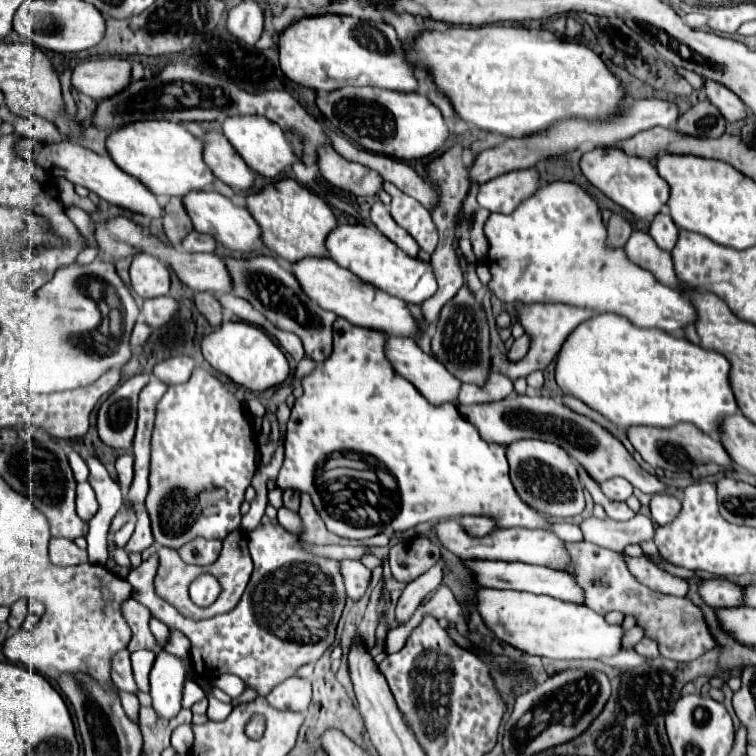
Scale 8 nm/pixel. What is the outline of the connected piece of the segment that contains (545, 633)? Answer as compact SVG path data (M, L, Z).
M479 590L479 612L485 624L507 644L535 656L553 660L599 660L623 650L623 626L609 624L587 606L567 604L559 598L515 590Z

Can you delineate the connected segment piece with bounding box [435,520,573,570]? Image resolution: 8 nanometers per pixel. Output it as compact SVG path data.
M445 520L435 526L437 540L457 554L461 560L503 560L503 562L525 562L525 564L537 564L547 566L555 570L571 570L573 560L571 554L561 538L557 538L549 530L529 530L529 528L497 528L495 532L477 538L465 532L459 520Z

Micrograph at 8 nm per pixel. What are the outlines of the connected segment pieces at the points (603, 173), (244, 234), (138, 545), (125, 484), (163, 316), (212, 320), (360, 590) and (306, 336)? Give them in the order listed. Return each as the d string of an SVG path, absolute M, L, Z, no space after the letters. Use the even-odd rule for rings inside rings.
M595 148L581 158L581 172L585 178L597 186L605 196L609 196L615 204L629 210L633 216L641 220L653 220L669 200L669 186L657 174L655 166L649 160L631 160L623 156L623 152L615 152L615 148Z
M211 190L211 192L193 192L191 196L183 198L183 204L193 220L193 226L197 232L209 234L217 240L217 244L223 244L231 252L241 252L241 254L253 254L263 248L261 242L261 228L255 222L255 218L249 214L247 208L235 206L229 198L223 194Z
M143 508L143 512L137 512L137 526L135 526L135 532L133 532L131 540L125 546L125 552L127 554L133 554L133 552L139 552L141 554L151 544L153 544L153 534L151 534L147 510Z
M121 454L115 462L117 474L119 474L119 484L123 488L123 492L127 492L131 480L133 480L133 456L131 454Z
M157 296L157 298L149 298L143 302L141 314L151 328L159 328L167 324L167 320L175 314L175 308L177 304L171 296Z
M199 292L199 294L195 294L195 304L197 304L199 312L209 320L209 324L211 324L213 328L221 326L223 306L213 298L213 294L209 294L209 292Z
M341 560L339 562L339 572L345 582L347 596L351 600L357 600L365 594L369 580L371 580L371 570L365 568L359 560Z
M257 256L251 260L225 260L231 278L235 280L235 294L249 300L259 312L263 312L271 322L275 322L277 328L293 332L301 338L305 356L309 356L313 362L323 362L333 352L333 324L337 320L337 314L323 310L317 302L313 302L299 282L295 280L293 272L279 266L279 262L273 256Z

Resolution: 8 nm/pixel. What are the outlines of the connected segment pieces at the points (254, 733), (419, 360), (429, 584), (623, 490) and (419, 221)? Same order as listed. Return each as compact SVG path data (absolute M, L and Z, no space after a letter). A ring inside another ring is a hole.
M256 714L251 718L245 727L245 733L251 739L259 739L263 736L265 731L265 718Z
M387 336L387 340L385 340L385 354L387 354L387 360L391 362L393 370L397 374L401 374L405 380L409 380L427 400L431 400L435 404L455 402L457 400L457 392L459 392L461 382L435 356L425 354L413 340Z
M437 564L433 566L429 572L425 572L423 576L415 578L413 582L409 582L397 602L397 620L405 622L411 618L411 614L415 612L415 608L425 600L427 594L431 594L443 580L443 568Z
M609 478L609 480L601 482L599 486L601 486L603 494L607 498L611 498L611 500L625 502L633 494L633 486L627 480L623 480L623 478Z
M383 180L383 190L389 192L393 198L391 200L393 220L415 238L415 242L419 244L421 250L425 250L427 254L433 254L437 248L437 242L439 242L439 234L431 220L429 210L425 210L425 206L421 206L415 198L401 192L389 180Z

